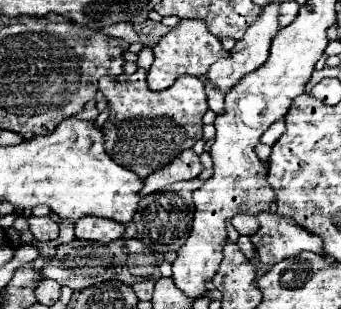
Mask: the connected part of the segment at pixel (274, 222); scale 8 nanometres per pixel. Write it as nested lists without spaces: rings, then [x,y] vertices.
[[[256,213],[254,219],[260,223],[260,229],[250,235],[260,261],[278,263],[286,257],[298,255],[300,251],[314,251],[322,255],[322,239],[310,231],[294,225],[288,217],[278,213]]]

